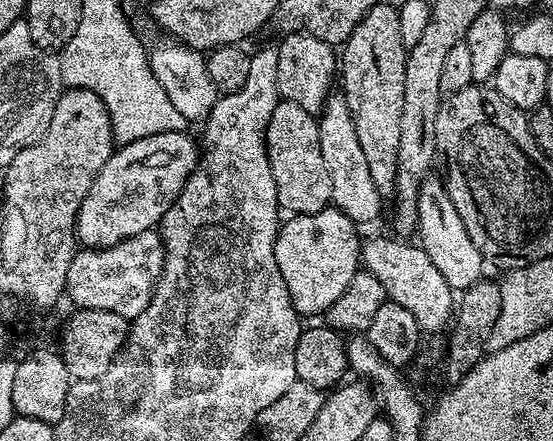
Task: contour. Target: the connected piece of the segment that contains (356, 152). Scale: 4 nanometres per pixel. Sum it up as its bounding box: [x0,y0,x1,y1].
[318,94,385,226]

